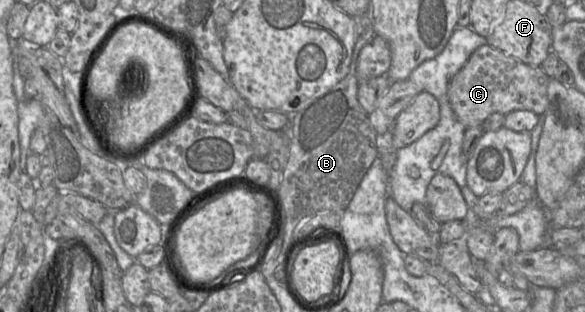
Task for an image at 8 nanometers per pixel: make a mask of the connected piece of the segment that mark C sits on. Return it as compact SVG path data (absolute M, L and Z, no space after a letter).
M488 44L477 48L466 64L452 78L448 99L457 120L465 127L481 126L492 113L508 114L528 110L545 114L548 107L547 88L550 77L539 67L532 67Z

